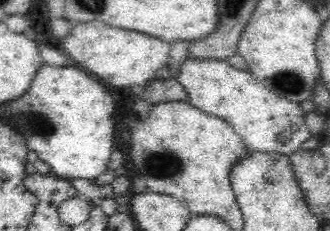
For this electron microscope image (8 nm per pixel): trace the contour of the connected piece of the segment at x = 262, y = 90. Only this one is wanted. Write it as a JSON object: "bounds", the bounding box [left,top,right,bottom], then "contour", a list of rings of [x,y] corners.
{"bounds":[175,56,312,156],"contour":[[[186,56],[175,78],[186,90],[186,101],[230,123],[244,140],[247,150],[278,151],[291,156],[312,135],[306,126],[306,112],[298,102],[276,95],[248,69],[236,69],[225,60]]]}

